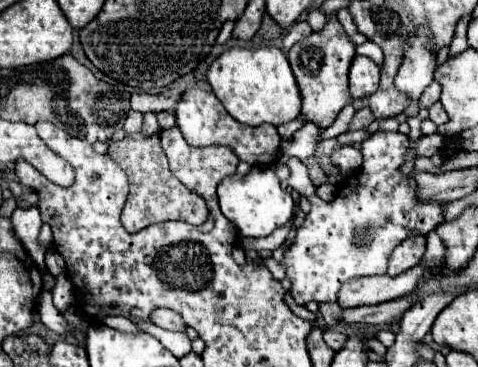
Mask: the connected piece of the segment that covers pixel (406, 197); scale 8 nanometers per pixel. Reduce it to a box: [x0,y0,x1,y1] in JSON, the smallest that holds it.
[279,132,443,304]

